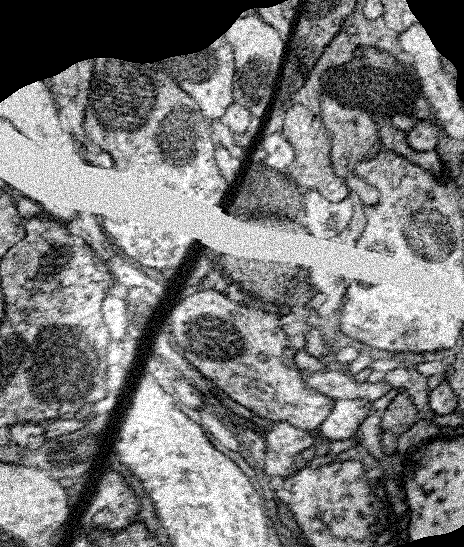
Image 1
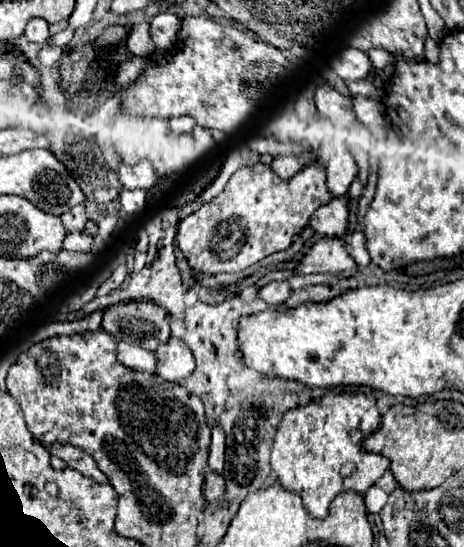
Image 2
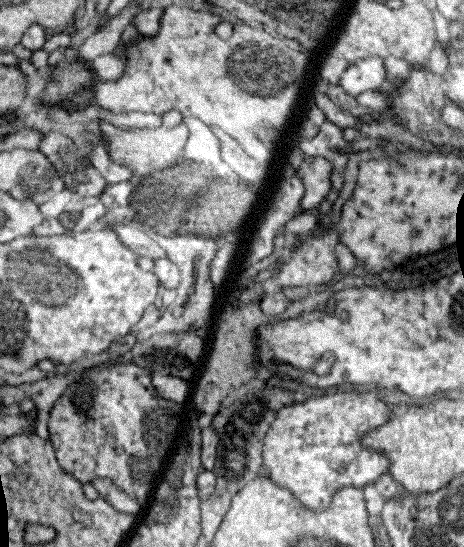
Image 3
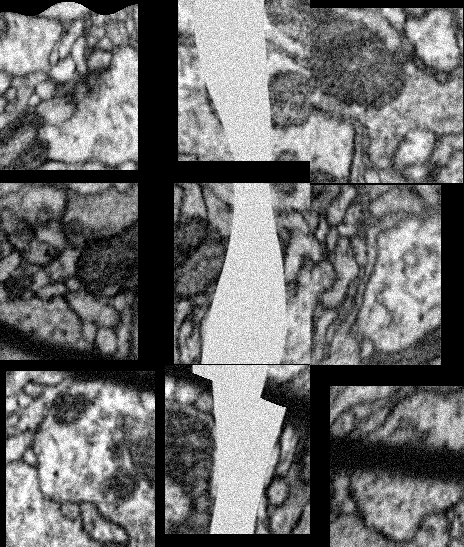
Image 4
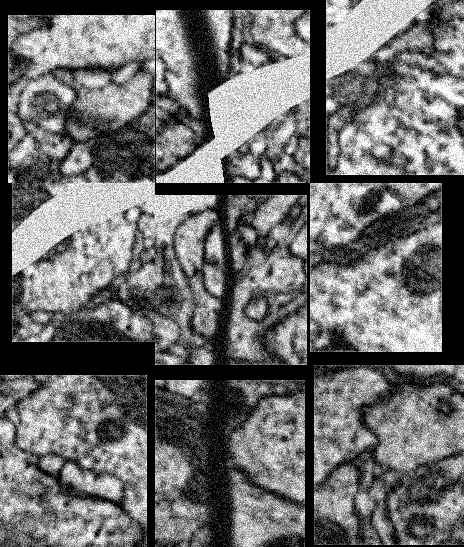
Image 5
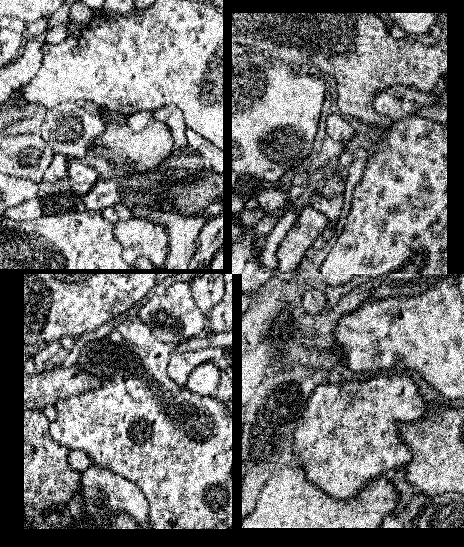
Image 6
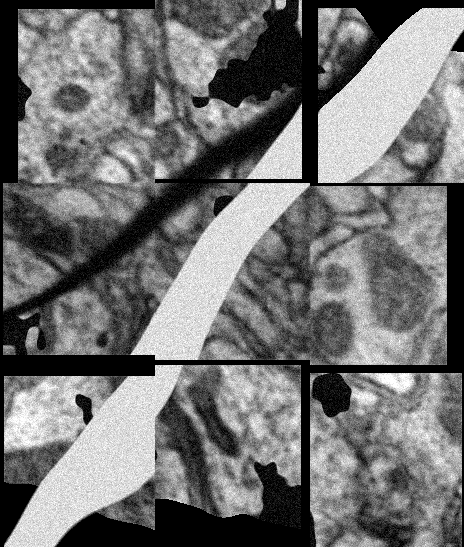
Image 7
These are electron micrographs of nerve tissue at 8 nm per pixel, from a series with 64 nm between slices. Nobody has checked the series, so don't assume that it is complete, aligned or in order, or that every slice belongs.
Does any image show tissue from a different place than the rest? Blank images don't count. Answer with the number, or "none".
none

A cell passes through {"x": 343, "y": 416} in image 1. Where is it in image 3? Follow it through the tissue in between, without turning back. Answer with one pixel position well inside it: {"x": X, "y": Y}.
{"x": 315, "y": 175}

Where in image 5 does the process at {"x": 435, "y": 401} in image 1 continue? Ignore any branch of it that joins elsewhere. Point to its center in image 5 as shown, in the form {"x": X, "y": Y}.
{"x": 335, "y": 10}

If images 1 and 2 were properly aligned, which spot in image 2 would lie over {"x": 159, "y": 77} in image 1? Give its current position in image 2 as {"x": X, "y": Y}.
{"x": 8, "y": 279}

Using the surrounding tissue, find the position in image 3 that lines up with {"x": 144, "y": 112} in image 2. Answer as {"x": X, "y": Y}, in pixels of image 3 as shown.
{"x": 141, "y": 104}

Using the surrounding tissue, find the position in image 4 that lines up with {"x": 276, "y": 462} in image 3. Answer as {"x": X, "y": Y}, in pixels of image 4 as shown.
{"x": 361, "y": 495}

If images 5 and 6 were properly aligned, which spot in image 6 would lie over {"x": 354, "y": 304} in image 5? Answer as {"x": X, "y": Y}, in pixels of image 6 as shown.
{"x": 417, "y": 330}

